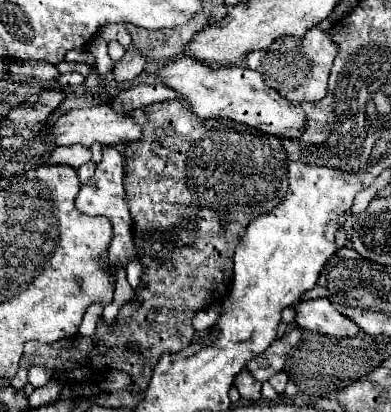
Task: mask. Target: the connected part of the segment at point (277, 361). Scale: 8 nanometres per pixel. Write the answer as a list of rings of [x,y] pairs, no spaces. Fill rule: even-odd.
[[[294,328],[284,338],[276,338],[274,344],[270,344],[270,348],[266,348],[266,352],[258,354],[254,360],[250,360],[250,364],[246,364],[246,370],[250,370],[250,374],[260,382],[270,380],[270,376],[284,370],[286,356],[298,344],[300,336],[302,336],[302,330]]]

